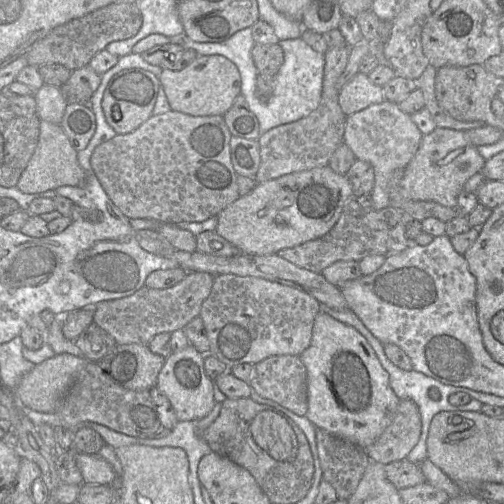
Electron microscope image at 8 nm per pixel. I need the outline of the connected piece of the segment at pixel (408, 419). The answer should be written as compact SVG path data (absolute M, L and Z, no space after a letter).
M402 399L389 426L366 449L371 461L389 464L404 460L416 446L421 435L421 417L415 402Z

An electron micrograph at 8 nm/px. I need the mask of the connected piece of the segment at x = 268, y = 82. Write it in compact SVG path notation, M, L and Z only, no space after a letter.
M255 44L251 56L258 70L256 96L266 102L274 90L275 77L283 64L283 49L277 44Z

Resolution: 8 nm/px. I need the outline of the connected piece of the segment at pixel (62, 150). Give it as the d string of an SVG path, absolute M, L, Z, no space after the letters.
M41 120L37 147L16 187L25 194L40 193L60 186L83 186L86 174L78 164L77 151L59 124Z

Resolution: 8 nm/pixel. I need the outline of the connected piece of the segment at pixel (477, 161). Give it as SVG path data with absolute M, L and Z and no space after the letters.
M436 127L431 133L423 135L405 167L402 187L411 200L433 201L445 207L456 208L457 196L463 190L463 185L474 174L481 172L485 161L476 146L465 139L464 130Z

